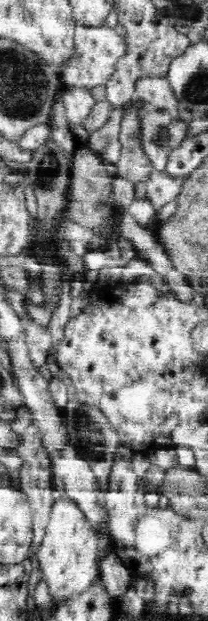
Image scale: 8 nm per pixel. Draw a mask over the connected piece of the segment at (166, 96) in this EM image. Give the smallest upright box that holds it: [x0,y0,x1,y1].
[133,77,179,111]

